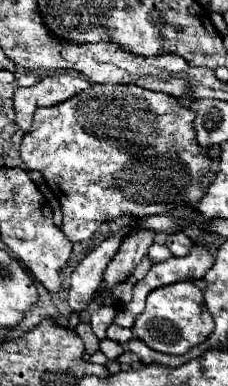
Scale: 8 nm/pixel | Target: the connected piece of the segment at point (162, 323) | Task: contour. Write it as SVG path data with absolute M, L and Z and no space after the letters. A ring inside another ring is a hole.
M192 281L172 283L152 291L146 299L146 309L134 321L134 337L142 339L148 347L168 355L184 355L192 347L202 345L212 333L212 315L204 311L204 295Z

